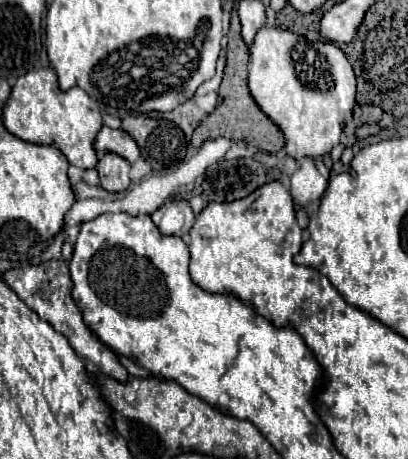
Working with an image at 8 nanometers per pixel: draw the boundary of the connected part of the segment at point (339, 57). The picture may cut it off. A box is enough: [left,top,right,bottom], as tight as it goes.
[248,26,356,160]

